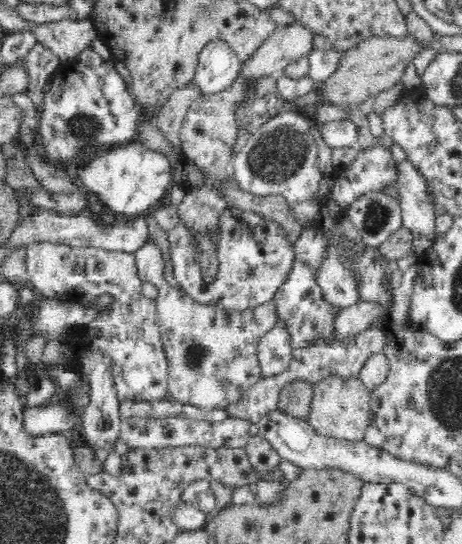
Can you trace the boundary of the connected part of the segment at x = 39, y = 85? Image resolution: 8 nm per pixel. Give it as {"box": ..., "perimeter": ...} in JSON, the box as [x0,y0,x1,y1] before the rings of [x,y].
{"box":[22,41,61,107],"perimeter":[[[37,41],[22,61],[25,62],[27,73],[29,73],[29,87],[26,92],[33,103],[40,107],[43,103],[42,93],[48,83],[47,77],[53,75],[53,71],[60,65],[61,59],[47,44]]]}

